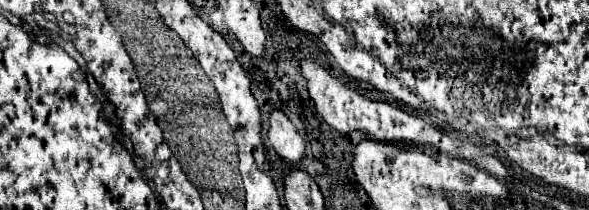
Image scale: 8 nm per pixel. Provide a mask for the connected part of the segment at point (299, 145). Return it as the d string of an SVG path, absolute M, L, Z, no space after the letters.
M273 109L269 115L269 131L267 139L273 145L273 149L287 161L301 161L303 151L305 151L305 141L297 133L295 125L285 117L283 111Z

